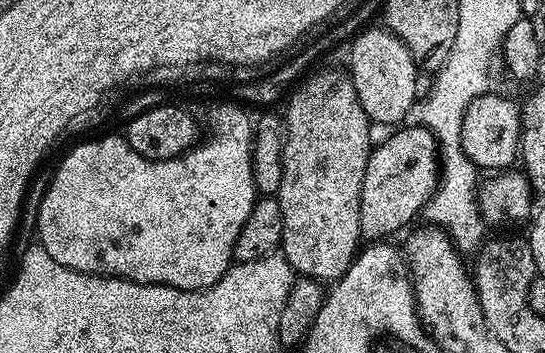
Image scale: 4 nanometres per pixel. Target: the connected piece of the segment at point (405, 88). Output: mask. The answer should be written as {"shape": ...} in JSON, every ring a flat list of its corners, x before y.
{"shape":[[362,29,356,35,357,43,349,54,347,73,355,84,359,104,363,104,363,112,367,112,370,122,382,122,388,126,404,123,419,98,415,92,419,68,411,52,407,52,407,44,400,42,391,31,369,29]]}

